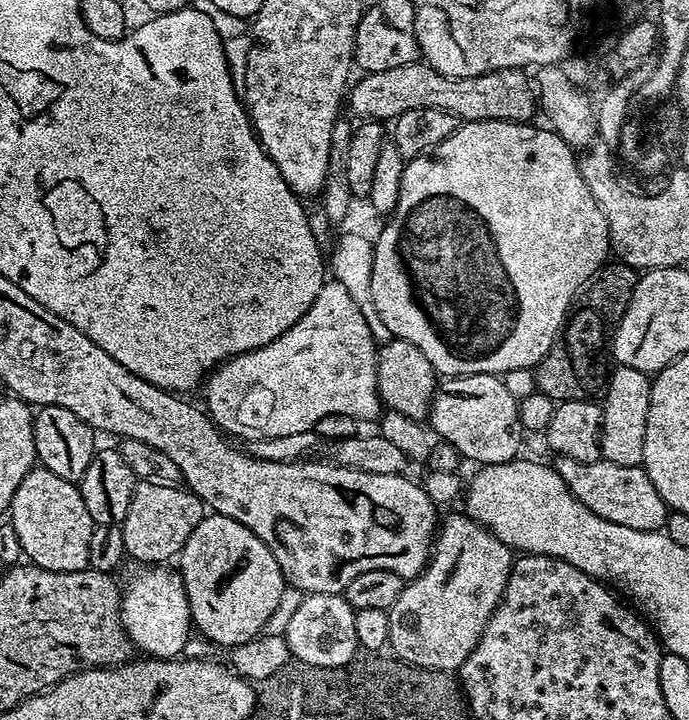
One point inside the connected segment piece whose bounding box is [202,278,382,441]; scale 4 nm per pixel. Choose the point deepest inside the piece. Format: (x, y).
(325, 364)

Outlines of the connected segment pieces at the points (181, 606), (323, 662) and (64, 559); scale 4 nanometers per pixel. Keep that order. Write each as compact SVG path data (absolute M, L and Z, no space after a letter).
M152 566L133 582L129 588L123 589L120 597L120 617L129 640L137 649L140 648L145 657L157 660L175 660L188 644L188 635L193 635L194 625L190 614L190 602L186 598L186 586L179 571L168 569L168 566Z
M314 592L305 595L302 606L298 606L297 613L290 618L290 626L286 626L283 637L299 663L323 668L346 666L358 656L354 634L355 617L356 609L344 600L343 595Z
M34 466L22 478L10 509L10 523L24 556L31 563L55 572L73 572L88 567L90 534L94 527L90 510L82 502L79 487L66 478L58 478L42 466Z

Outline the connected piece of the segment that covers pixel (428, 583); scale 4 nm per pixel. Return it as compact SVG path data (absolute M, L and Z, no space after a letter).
M463 511L460 512L446 517L445 520L443 517L427 566L419 576L405 583L402 594L398 594L398 602L394 602L394 606L387 611L390 618L388 648L391 655L415 668L455 673L463 666L466 658L470 658L474 646L478 646L482 630L486 630L486 622L490 622L494 610L500 604L506 582L510 578L513 549L507 548L493 532L483 528L477 520L473 520Z

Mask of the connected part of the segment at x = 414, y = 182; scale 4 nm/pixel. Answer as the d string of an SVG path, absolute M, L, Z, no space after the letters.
M469 120L455 128L430 154L411 157L404 166L402 190L398 194L396 208L385 219L388 221L384 229L374 236L373 277L370 278L374 306L382 322L386 322L389 337L414 342L414 346L418 346L418 350L430 358L441 377L502 374L506 370L519 368L535 369L552 349L553 342L563 329L573 307L572 299L576 291L583 289L605 267L604 259L610 256L608 223L602 210L598 210L594 194L590 194L590 186L586 186L582 178L577 153L551 127L535 128L534 125L532 122L514 120Z

